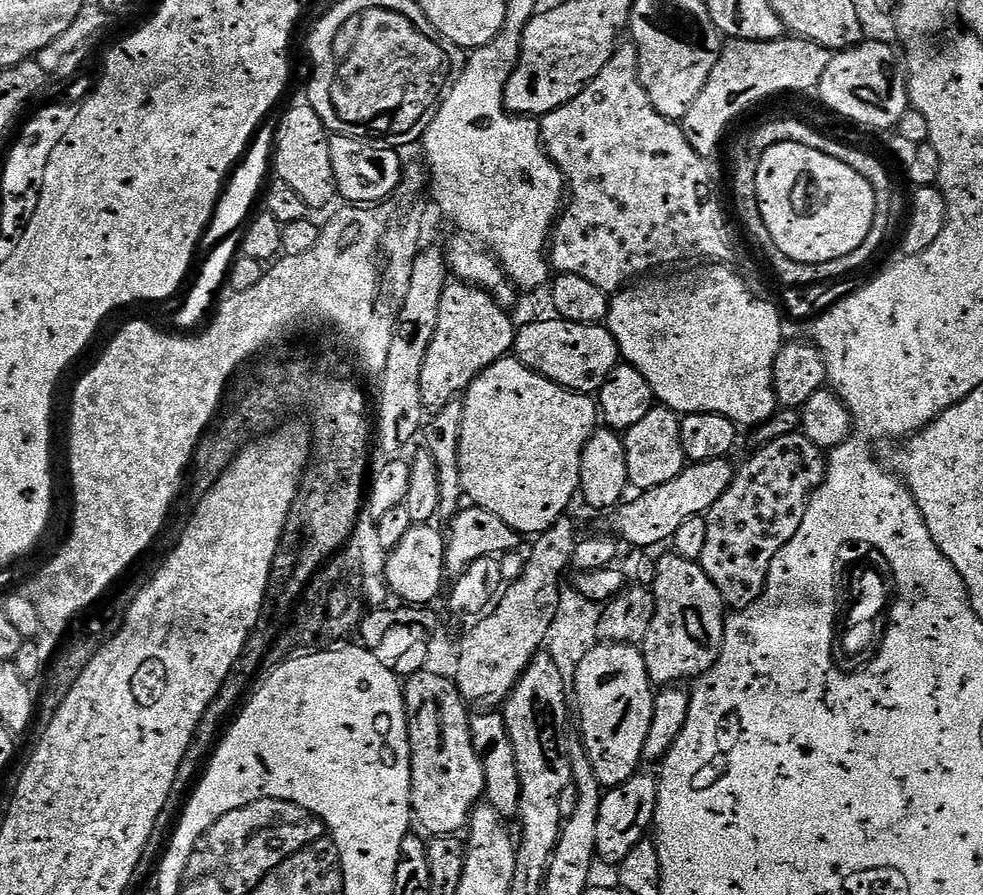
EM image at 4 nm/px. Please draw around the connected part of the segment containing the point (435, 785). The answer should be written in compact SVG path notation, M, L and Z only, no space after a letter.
M424 671L414 673L403 681L404 709L408 719L408 745L412 751L412 814L417 825L428 831L429 837L454 836L463 833L472 818L472 811L484 796L482 762L474 754L470 742L470 708L464 703L455 679Z

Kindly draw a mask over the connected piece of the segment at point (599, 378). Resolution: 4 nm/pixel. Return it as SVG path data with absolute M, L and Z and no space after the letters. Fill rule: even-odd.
M551 319L532 320L529 324L521 323L517 327L515 359L571 392L599 393L602 382L606 382L610 370L614 370L622 360L620 347L614 342L610 330L604 324Z

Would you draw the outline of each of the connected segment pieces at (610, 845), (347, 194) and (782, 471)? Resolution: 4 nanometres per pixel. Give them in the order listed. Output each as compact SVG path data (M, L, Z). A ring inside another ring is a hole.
M645 770L637 771L635 776L630 777L626 782L622 782L616 788L609 788L600 797L598 806L598 830L596 835L596 854L601 861L612 866L619 866L649 835L656 819L656 803L658 802L658 780Z
M333 135L330 139L330 166L334 166L339 199L352 206L381 204L387 196L394 194L400 175L404 173L405 161L400 160L400 156L401 153L391 146L381 146L355 136Z
M799 430L774 438L755 450L741 468L739 465L726 494L704 516L706 546L698 562L732 610L750 606L764 593L770 562L798 534L808 501L828 472L825 449L814 446Z

